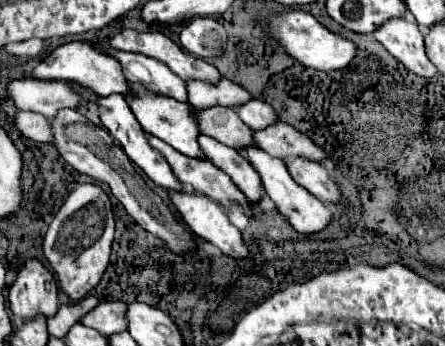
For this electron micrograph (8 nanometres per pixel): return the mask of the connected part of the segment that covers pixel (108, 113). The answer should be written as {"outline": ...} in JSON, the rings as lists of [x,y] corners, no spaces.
{"outline":[[[110,94],[110,96],[98,96],[98,98],[96,98],[96,104],[98,104],[98,110],[100,110],[100,120],[102,120],[104,128],[110,132],[110,136],[112,136],[114,140],[120,142],[122,150],[126,152],[126,156],[128,156],[136,166],[140,166],[150,180],[154,180],[154,182],[160,184],[162,188],[166,188],[166,190],[180,190],[178,178],[176,178],[174,172],[170,170],[166,158],[164,158],[160,152],[156,152],[156,150],[148,144],[148,140],[146,140],[146,136],[144,136],[144,130],[142,130],[142,126],[136,122],[136,116],[134,116],[132,110],[128,108],[126,100],[124,100],[120,94]]]}

